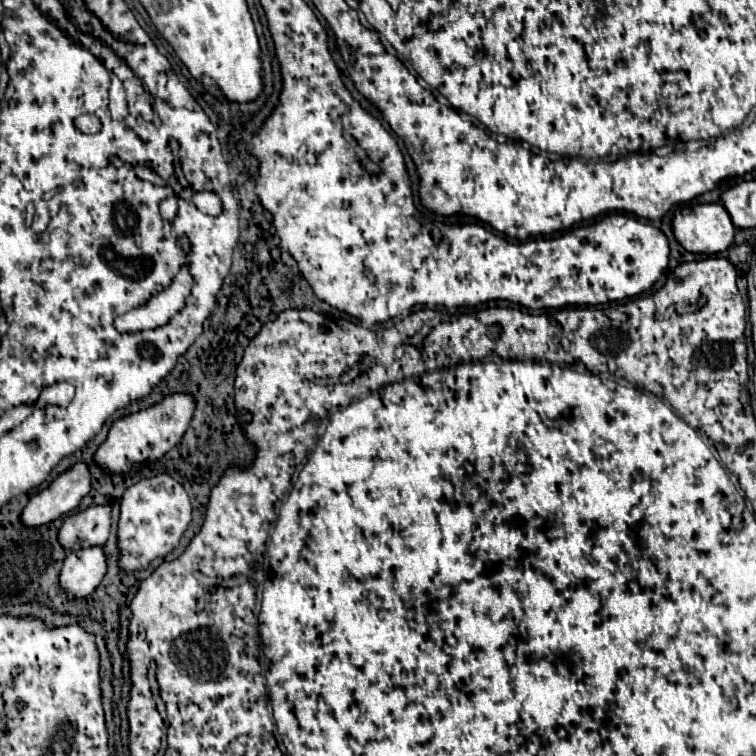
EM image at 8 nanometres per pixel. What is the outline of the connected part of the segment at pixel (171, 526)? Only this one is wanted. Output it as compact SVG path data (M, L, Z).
M169 474L145 478L135 482L121 496L121 514L117 524L117 546L119 546L119 572L129 574L145 570L155 558L167 556L177 544L179 536L191 522L191 502L185 488Z

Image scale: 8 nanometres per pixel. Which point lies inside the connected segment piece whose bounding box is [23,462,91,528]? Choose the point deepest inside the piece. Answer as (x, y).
(63, 495)

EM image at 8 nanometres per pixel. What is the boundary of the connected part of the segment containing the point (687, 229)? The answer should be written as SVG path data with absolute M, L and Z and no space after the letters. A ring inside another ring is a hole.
M687 204L675 210L673 232L679 244L695 254L719 254L729 248L735 238L735 224L723 204Z

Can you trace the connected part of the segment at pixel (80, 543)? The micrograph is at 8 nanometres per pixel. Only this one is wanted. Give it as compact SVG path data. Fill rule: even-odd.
M91 506L83 512L71 514L65 518L59 530L59 544L67 552L75 548L103 546L111 530L111 508L109 506Z

